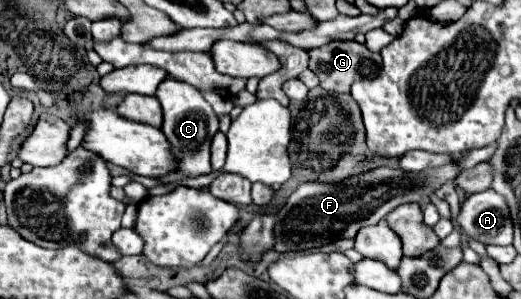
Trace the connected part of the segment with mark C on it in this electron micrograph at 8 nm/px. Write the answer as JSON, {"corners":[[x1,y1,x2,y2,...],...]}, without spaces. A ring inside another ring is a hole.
{"corners":[[167,78,165,82,161,82,161,86,157,88,157,100,161,102,163,108,163,126,161,132,165,134,167,142,171,144,177,168,175,172,197,178,201,174,211,174,211,162,209,162,209,146,213,136,219,130,219,120,213,112,213,108,209,106,209,102,205,102,205,98,201,96,201,92,181,80,173,80]]}

